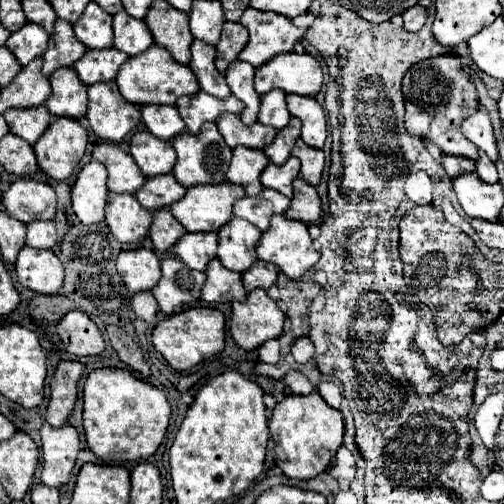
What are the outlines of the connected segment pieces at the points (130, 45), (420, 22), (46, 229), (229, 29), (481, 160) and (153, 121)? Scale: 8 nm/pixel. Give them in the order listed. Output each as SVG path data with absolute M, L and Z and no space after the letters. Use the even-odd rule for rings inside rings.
M124 10L114 14L114 48L126 52L128 56L136 56L148 46L152 46L152 34L144 20L136 20L128 16Z
M412 6L410 10L406 10L402 14L402 18L404 18L404 30L406 32L418 32L426 22L426 8Z
M38 220L28 224L26 246L32 248L52 248L56 244L56 228L52 220Z
M224 22L222 36L216 44L216 68L224 72L230 62L238 58L248 42L248 30L238 22Z
M478 150L478 160L476 160L476 174L488 182L488 184L494 184L498 182L498 172L496 172L496 166L490 158L486 158L486 154L482 154L482 150Z
M146 104L142 106L140 112L142 112L142 122L146 124L146 128L160 140L172 140L174 136L186 130L186 124L180 118L176 106Z

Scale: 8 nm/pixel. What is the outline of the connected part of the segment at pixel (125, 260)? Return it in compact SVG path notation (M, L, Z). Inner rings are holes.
M150 248L120 252L116 258L116 268L132 294L152 290L160 280L160 260Z

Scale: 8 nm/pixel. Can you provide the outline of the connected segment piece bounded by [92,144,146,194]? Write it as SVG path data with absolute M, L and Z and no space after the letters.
M100 144L92 152L94 160L106 166L108 170L108 190L110 192L128 192L136 194L138 186L144 184L144 174L138 170L134 158L114 144Z

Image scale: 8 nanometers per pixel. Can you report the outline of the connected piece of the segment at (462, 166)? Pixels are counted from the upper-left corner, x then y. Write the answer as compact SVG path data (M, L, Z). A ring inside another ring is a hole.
M442 154L442 166L452 178L462 174L462 172L474 172L474 162L470 158L462 158L462 156Z

